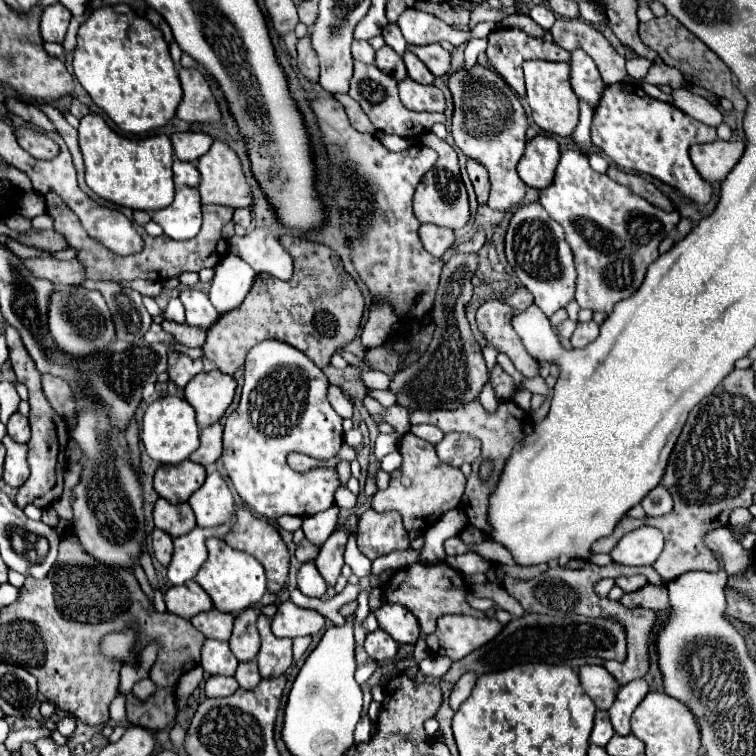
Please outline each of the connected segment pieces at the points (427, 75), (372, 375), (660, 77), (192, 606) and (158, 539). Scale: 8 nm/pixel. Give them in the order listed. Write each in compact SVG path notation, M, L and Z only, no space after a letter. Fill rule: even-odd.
M410 50L404 52L404 64L406 64L406 70L408 70L408 76L420 84L432 84L434 82L434 74L424 66L424 62L412 54Z
M380 371L361 372L361 383L368 389L387 390L392 377Z
M652 64L652 68L650 68L650 72L646 74L644 82L656 86L658 86L658 84L668 84L668 86L672 86L672 88L680 88L680 86L686 84L684 78L682 78L682 74L680 74L676 68L670 68L670 66L666 66L666 64L660 64L660 66L658 66L658 64Z
M184 582L182 586L172 586L164 594L164 602L170 614L176 614L180 618L192 618L204 610L212 608L210 596L194 582Z
M154 528L154 532L152 532L152 548L154 548L154 556L158 558L158 562L162 566L168 566L170 558L172 558L172 550L174 550L172 548L172 538L166 532Z

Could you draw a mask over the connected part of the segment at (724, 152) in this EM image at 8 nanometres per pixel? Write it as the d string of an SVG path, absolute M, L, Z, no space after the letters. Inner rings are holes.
M714 140L710 144L694 144L690 148L690 158L698 174L706 182L722 182L726 174L738 164L744 152L744 142L722 142Z

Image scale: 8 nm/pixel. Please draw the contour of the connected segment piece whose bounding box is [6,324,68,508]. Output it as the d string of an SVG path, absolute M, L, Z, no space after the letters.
M6 324L6 344L10 350L10 364L12 370L16 372L18 380L28 386L28 404L30 404L30 426L32 426L32 438L28 442L28 464L30 464L30 478L28 482L18 488L16 494L16 504L24 508L26 504L34 504L36 508L48 508L60 494L62 494L62 484L64 484L64 470L66 470L66 446L68 444L68 432L66 432L66 422L58 418L58 414L52 410L50 402L46 400L40 384L40 372L36 372L34 360L28 356L20 334L14 328L8 328Z

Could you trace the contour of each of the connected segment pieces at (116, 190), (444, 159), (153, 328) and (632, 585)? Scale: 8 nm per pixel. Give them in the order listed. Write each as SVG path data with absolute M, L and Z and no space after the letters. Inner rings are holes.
M86 114L78 126L78 144L86 166L86 184L100 198L132 210L160 210L174 200L174 148L166 134L142 139L122 137L108 128L102 116Z
M426 132L422 136L422 144L428 148L434 148L438 152L438 160L436 164L424 174L424 178L420 180L416 194L414 194L414 214L422 224L436 224L436 226L444 226L444 228L452 228L452 230L460 230L468 218L470 218L470 210L468 210L468 196L466 196L466 188L464 182L460 178L460 168L458 168L458 156L454 152L454 148L450 144L446 144L444 140L440 140L436 134Z
M152 323L148 332L144 335L144 340L151 344L151 342L175 342L172 335L166 333L160 324Z
M636 574L636 576L620 576L616 578L616 584L624 590L624 592L634 592L636 588L644 586L648 580L642 576L642 574Z

